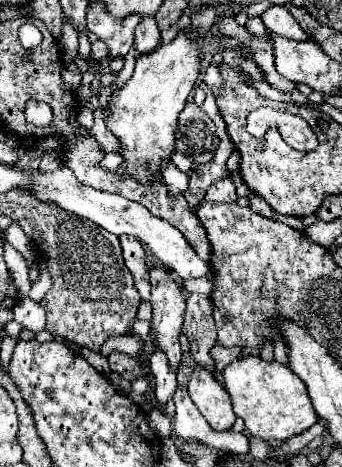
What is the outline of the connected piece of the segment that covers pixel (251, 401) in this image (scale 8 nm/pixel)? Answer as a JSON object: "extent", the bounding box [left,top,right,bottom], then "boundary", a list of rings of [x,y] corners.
{"extent":[222,357,318,441],"boundary":[[[260,357],[236,359],[222,371],[222,383],[232,399],[236,417],[242,417],[246,429],[264,441],[266,439],[286,441],[310,429],[318,421],[316,411],[312,411],[312,403],[308,399],[302,379],[296,377],[286,365],[280,365],[278,361],[266,363]]]}

